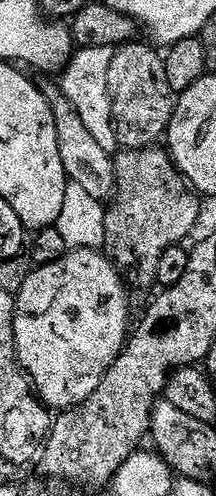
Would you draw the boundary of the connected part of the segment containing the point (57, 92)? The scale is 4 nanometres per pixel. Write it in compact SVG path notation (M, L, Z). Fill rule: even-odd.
M42 84L41 94L51 107L51 115L55 115L55 131L59 135L59 157L63 159L66 177L72 184L83 187L83 191L87 191L91 199L108 202L117 191L117 163L114 154L103 151L103 147L99 147L99 143L87 132L87 127L83 127L75 107L71 107L71 103L67 103L67 99L61 94L60 84Z

